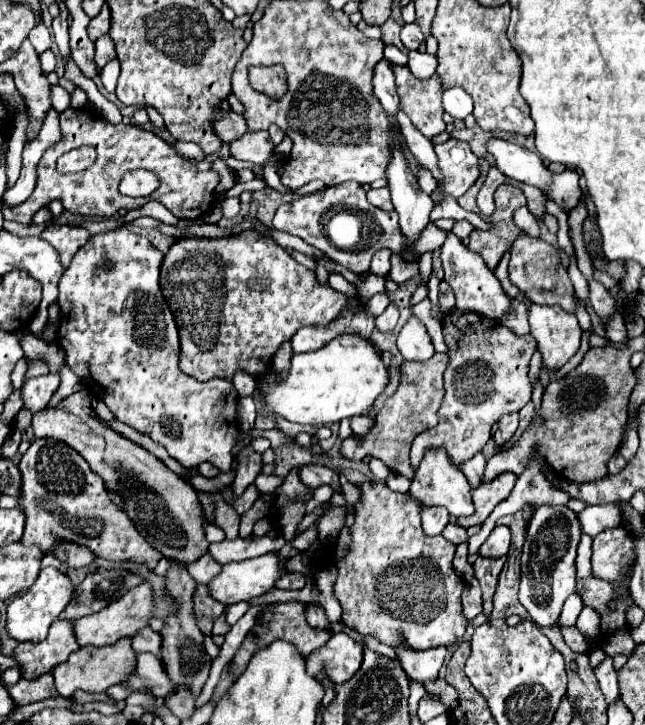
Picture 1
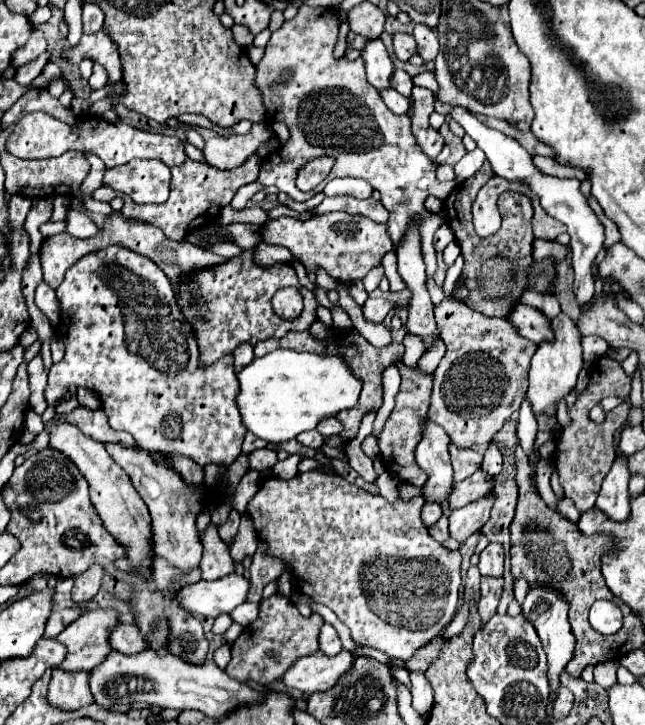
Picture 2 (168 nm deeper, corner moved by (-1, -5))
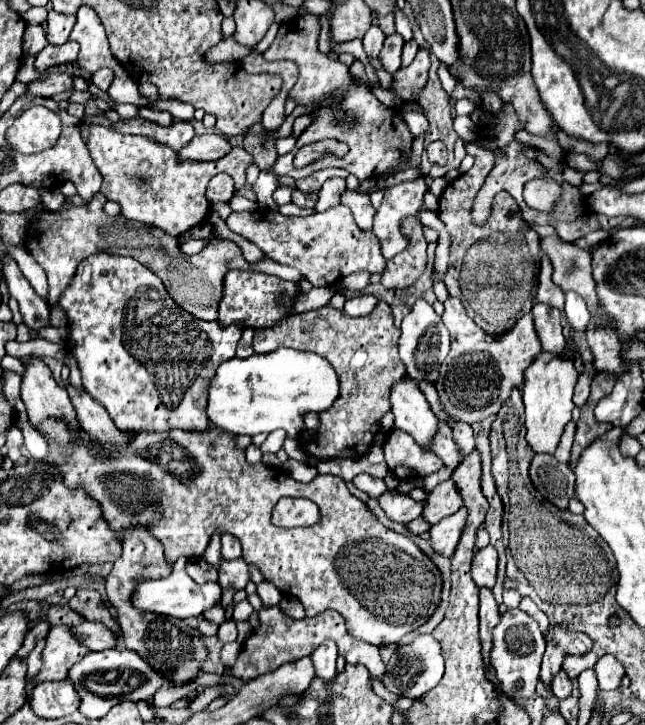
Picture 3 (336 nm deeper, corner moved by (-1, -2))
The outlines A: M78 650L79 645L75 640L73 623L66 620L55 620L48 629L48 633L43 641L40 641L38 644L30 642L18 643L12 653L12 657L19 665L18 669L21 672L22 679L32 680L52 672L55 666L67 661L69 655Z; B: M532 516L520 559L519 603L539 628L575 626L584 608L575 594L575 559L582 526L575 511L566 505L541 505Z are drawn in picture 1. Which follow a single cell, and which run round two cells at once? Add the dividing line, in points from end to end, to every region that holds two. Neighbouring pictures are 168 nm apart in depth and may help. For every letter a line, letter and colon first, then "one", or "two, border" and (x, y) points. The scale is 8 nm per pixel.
A: one
B: two, border (574, 593), (562, 604), (558, 625)

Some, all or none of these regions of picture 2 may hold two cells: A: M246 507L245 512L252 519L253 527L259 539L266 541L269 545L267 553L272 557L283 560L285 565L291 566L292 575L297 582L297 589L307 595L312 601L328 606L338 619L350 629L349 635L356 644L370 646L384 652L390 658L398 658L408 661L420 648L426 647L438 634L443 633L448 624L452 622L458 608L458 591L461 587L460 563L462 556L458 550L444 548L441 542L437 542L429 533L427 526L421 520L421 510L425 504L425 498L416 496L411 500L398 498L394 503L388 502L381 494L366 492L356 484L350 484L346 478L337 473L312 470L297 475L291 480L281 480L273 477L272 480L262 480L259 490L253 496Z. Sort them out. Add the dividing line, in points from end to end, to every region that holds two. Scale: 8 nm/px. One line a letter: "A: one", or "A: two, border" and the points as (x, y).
A: one

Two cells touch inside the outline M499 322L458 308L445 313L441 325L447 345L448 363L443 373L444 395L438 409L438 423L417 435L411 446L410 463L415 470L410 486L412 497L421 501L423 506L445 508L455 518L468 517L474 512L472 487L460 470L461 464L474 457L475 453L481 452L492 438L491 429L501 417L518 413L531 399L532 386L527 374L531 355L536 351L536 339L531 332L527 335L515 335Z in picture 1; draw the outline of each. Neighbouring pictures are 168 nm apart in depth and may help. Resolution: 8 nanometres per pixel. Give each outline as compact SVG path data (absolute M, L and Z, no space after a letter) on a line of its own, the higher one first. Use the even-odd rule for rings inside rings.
M453 309L445 313L441 321L443 338L447 345L448 363L443 373L444 395L438 409L438 423L426 429L413 440L410 451L410 463L416 470L427 449L440 446L446 449L457 468L464 461L480 453L484 445L492 438L491 429L506 414L518 413L531 399L532 386L527 375L531 355L536 351L536 339L532 333L515 335L511 329L501 325L499 320L479 316L473 312Z
M432 446L426 450L423 459L415 470L414 477L411 478L410 487L412 497L421 501L423 506L440 506L440 508L447 509L447 512L455 518L468 517L474 512L472 487L443 447Z

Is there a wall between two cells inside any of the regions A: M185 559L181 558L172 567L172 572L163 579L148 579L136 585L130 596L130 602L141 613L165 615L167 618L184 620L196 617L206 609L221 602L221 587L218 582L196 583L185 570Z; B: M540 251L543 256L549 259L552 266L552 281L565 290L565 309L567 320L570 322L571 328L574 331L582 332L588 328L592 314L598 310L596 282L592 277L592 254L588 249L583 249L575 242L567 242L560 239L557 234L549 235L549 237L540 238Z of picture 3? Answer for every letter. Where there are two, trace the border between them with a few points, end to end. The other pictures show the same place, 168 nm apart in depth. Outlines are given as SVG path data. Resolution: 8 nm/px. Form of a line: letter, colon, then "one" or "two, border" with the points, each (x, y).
A: one
B: two, border (566, 291), (570, 290), (578, 293), (592, 313)

